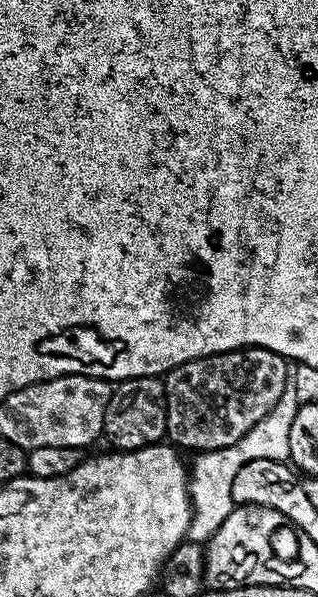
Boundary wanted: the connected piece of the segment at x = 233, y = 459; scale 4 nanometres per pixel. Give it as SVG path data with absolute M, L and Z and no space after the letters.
M288 385L276 401L276 405L261 419L255 427L236 445L228 445L224 449L215 451L204 451L197 456L198 459L188 471L188 488L190 490L190 505L192 514L190 516L190 527L186 530L186 539L191 543L205 544L214 535L218 526L228 517L228 513L235 507L232 497L232 481L236 473L248 461L276 461L286 463L290 457L290 446L288 445L288 432L292 429L292 417L296 417L300 406L298 391L294 385Z

